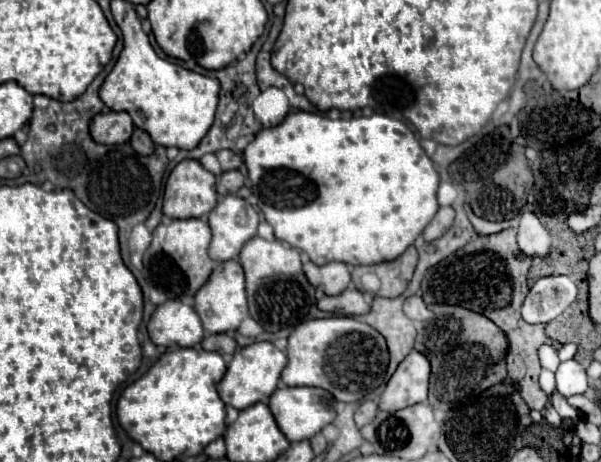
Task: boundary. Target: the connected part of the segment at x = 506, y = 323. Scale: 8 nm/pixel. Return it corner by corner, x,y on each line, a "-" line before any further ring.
513,228
489,236
475,236
467,246
459,248
455,254
439,262
437,268
433,266
427,270
421,284
421,292
425,304
457,304
493,320
509,338
509,352
505,360
511,382
521,384
519,394
523,396
529,408
543,410
547,406
549,396
541,390
537,382
541,372
537,348
541,344
551,344
555,350
559,350
561,344
545,334
543,324
527,324
521,318
521,304
527,296
527,272
531,262
533,258
523,258
523,254
519,254

